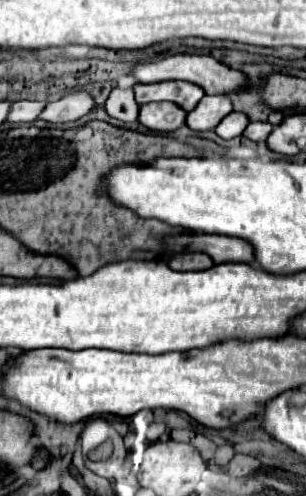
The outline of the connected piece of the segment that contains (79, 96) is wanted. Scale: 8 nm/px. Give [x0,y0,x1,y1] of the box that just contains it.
[40,90,96,122]

